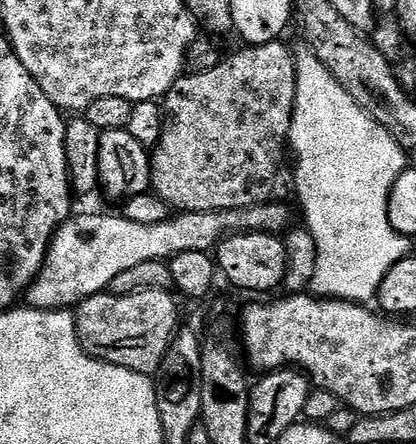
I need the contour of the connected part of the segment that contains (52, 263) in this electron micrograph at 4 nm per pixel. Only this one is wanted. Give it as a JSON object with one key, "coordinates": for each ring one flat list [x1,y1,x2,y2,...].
{"coordinates":[[276,202,225,211,176,213,160,224,152,225,136,223,124,215,75,214,56,231,48,247,43,270,25,292,25,304,39,311,70,309,89,297,105,292,118,274,144,262,171,261,178,254,195,251,212,253,216,244,227,235,244,235,247,231,280,235,289,230,288,211]]}

